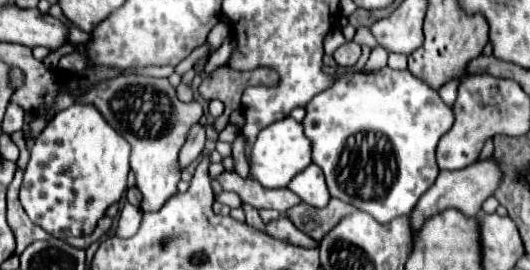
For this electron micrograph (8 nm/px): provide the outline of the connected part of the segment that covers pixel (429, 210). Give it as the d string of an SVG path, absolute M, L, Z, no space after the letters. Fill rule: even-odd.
M482 160L482 162L474 162L462 170L454 170L454 172L446 172L442 170L440 176L436 178L434 186L430 186L430 190L420 198L420 202L416 204L416 208L410 212L410 224L412 224L412 230L418 232L424 222L448 208L456 208L460 210L464 216L468 218L476 218L480 214L480 206L482 202L492 196L494 192L494 186L498 186L498 178L502 174L498 174L498 166L494 166L494 162L490 160Z

